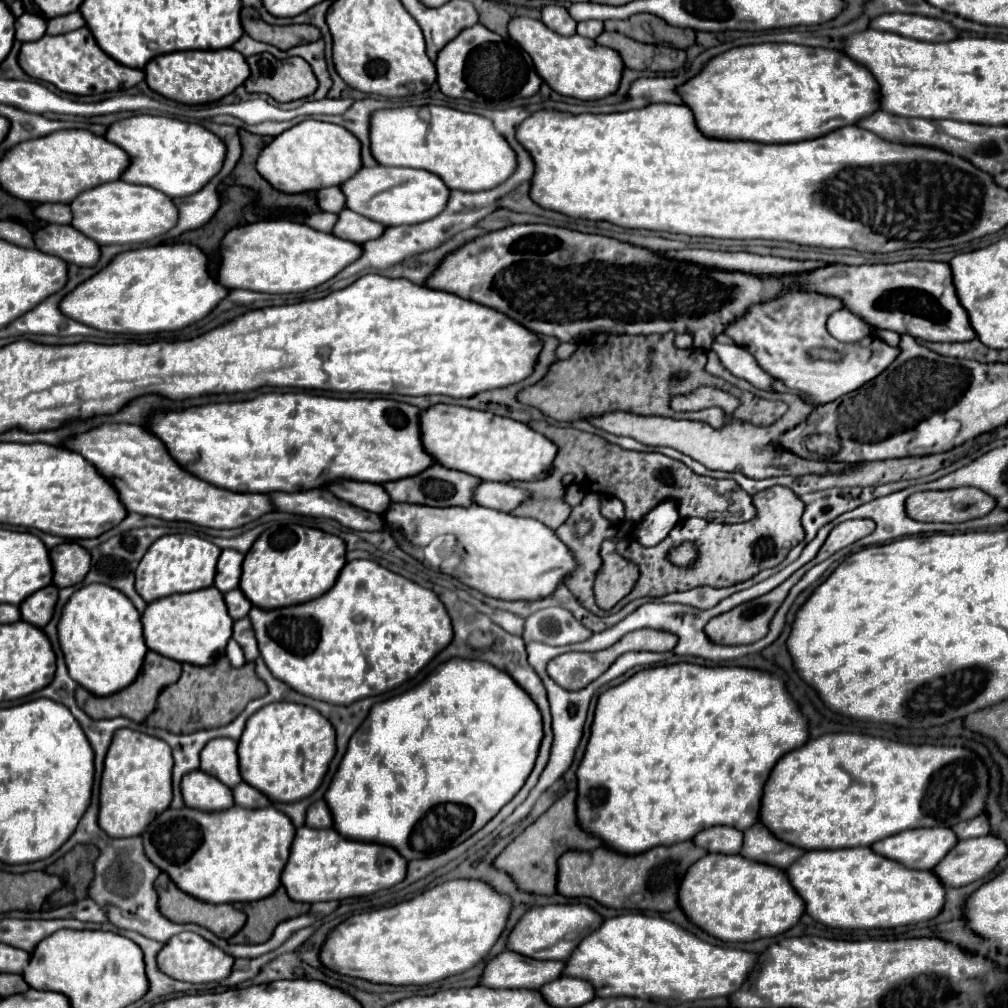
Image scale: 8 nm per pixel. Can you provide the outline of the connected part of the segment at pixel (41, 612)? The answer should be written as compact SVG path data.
M54 584L42 588L40 592L34 592L32 596L28 596L28 600L24 600L24 604L20 604L22 620L38 628L44 628L54 614L56 602L58 602L58 588Z

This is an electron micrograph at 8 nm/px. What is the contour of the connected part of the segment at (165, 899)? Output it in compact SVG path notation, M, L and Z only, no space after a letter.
M160 874L154 882L154 888L156 888L156 894L158 894L158 910L162 916L166 916L168 920L176 922L176 924L198 924L198 926L204 926L208 928L212 934L216 934L218 938L224 938L228 940L230 936L234 936L246 922L246 916L236 910L234 906L230 904L208 904L208 902L200 902L188 894L184 894L182 890L176 888L176 884L166 876L166 874Z

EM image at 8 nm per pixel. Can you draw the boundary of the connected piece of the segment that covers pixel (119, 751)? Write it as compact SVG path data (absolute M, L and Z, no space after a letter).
M130 728L116 730L104 760L98 826L108 832L108 836L138 836L152 816L168 808L172 802L172 764L172 752L160 738Z

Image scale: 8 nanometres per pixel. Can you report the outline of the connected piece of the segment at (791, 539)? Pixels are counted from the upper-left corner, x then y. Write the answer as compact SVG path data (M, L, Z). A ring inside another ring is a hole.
M772 486L768 490L762 490L762 492L754 494L754 506L756 506L758 514L750 522L744 522L744 524L714 524L712 522L712 552L704 552L704 586L724 588L724 586L732 586L732 584L750 580L760 570L778 566L788 556L788 552L798 542L802 542L804 528L800 524L800 518L804 514L804 502L790 488Z

